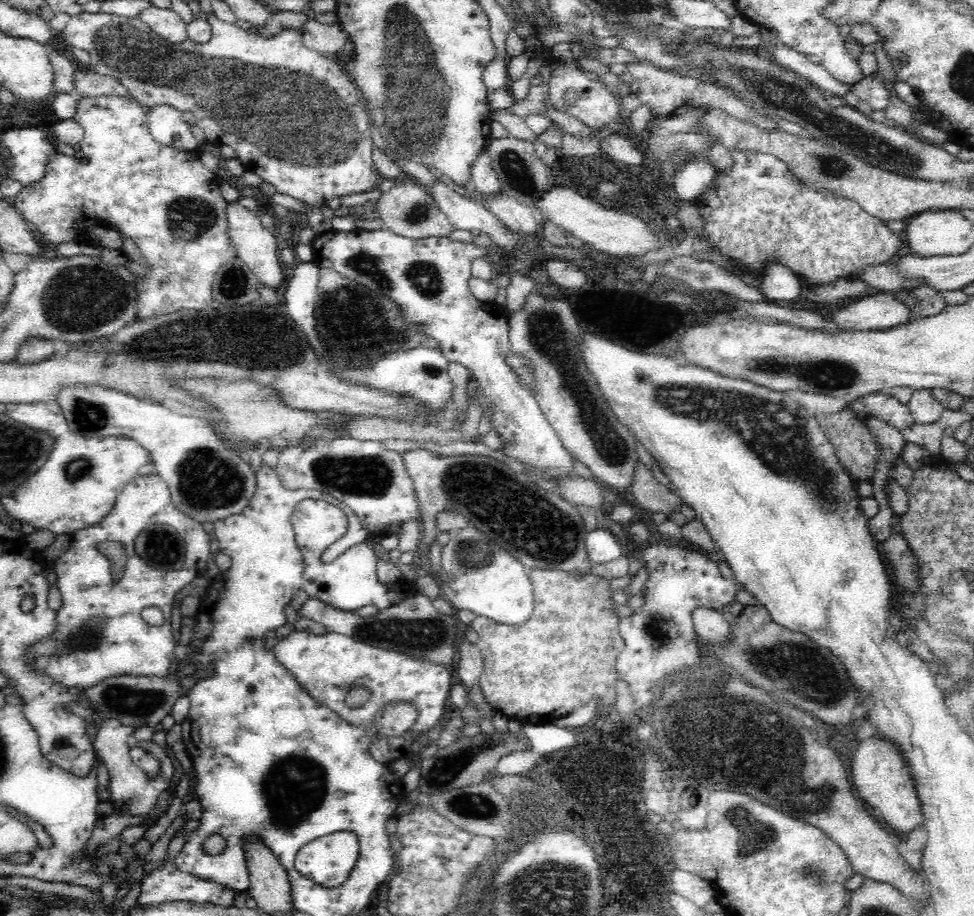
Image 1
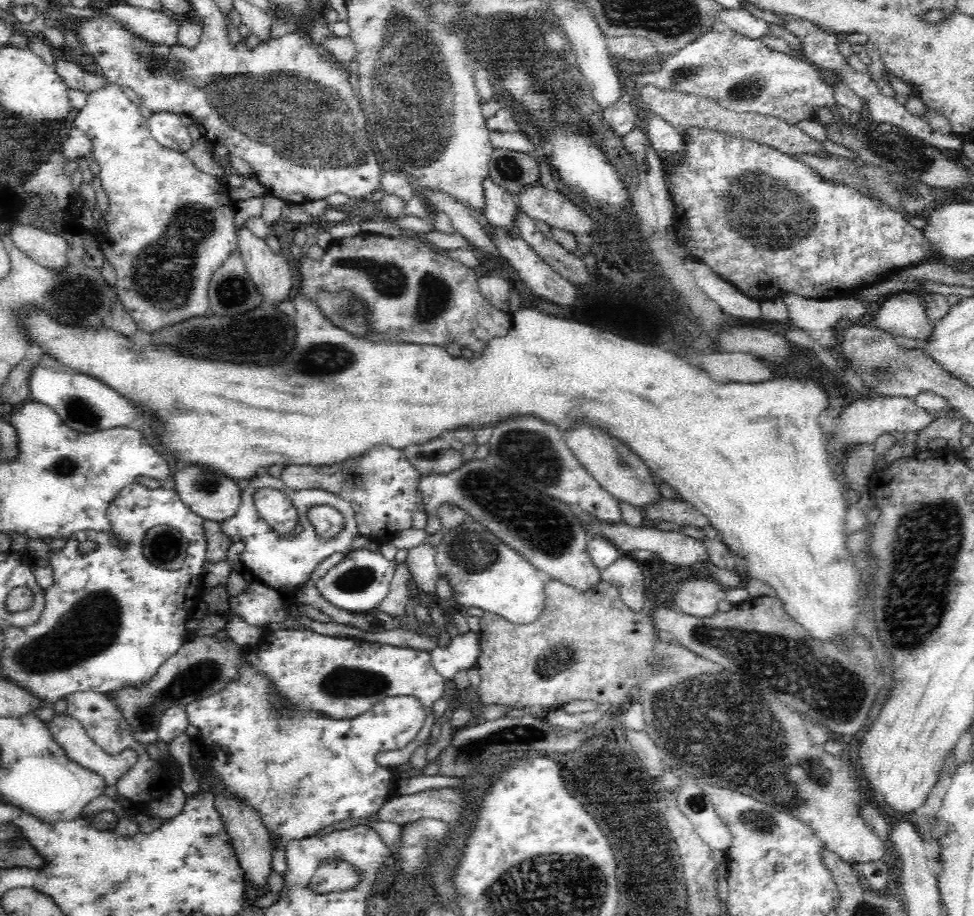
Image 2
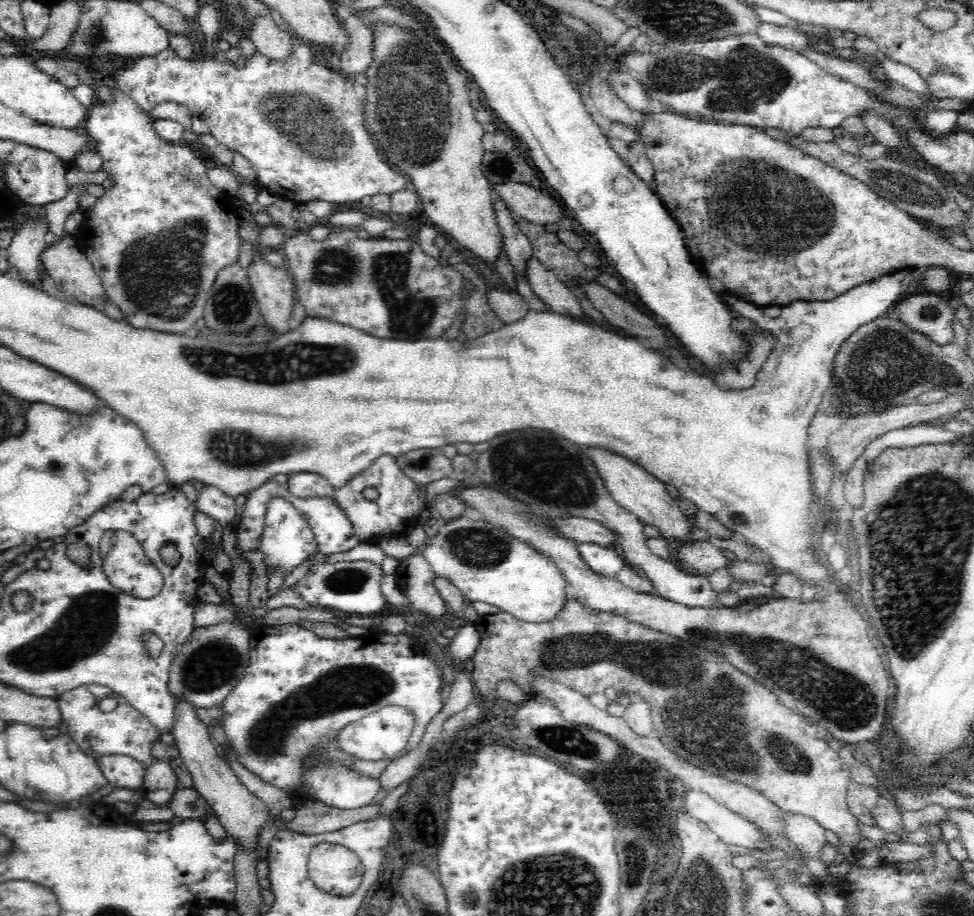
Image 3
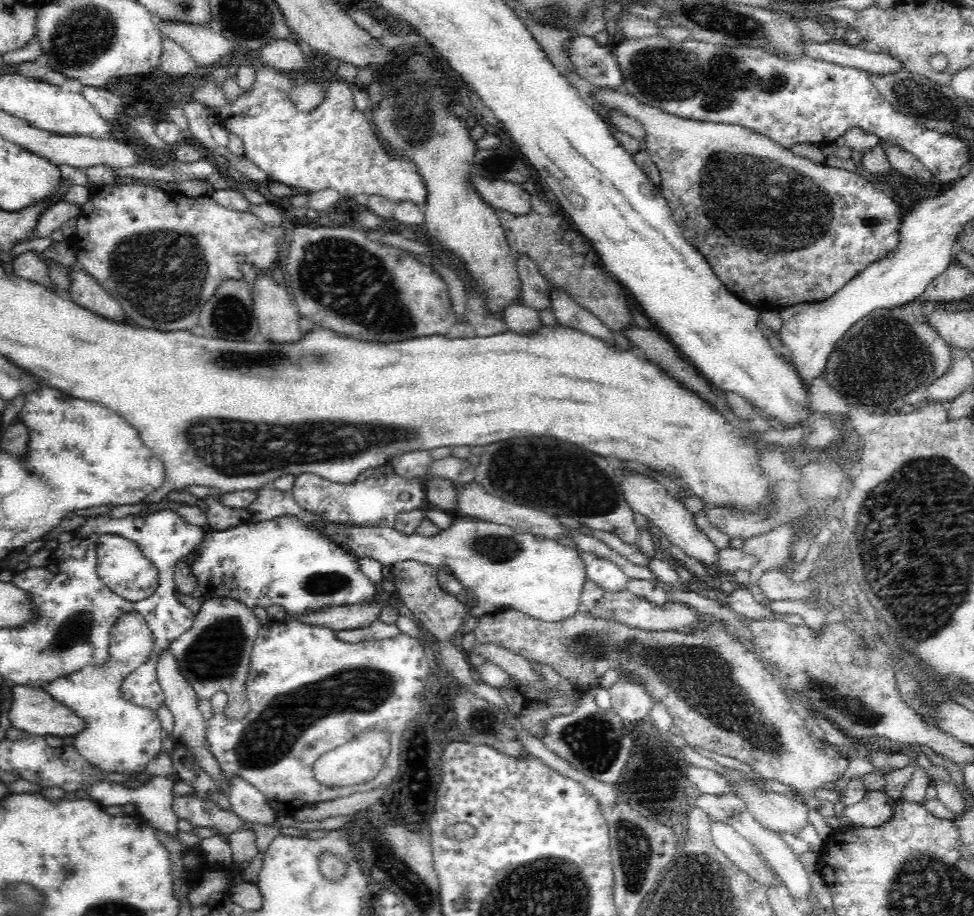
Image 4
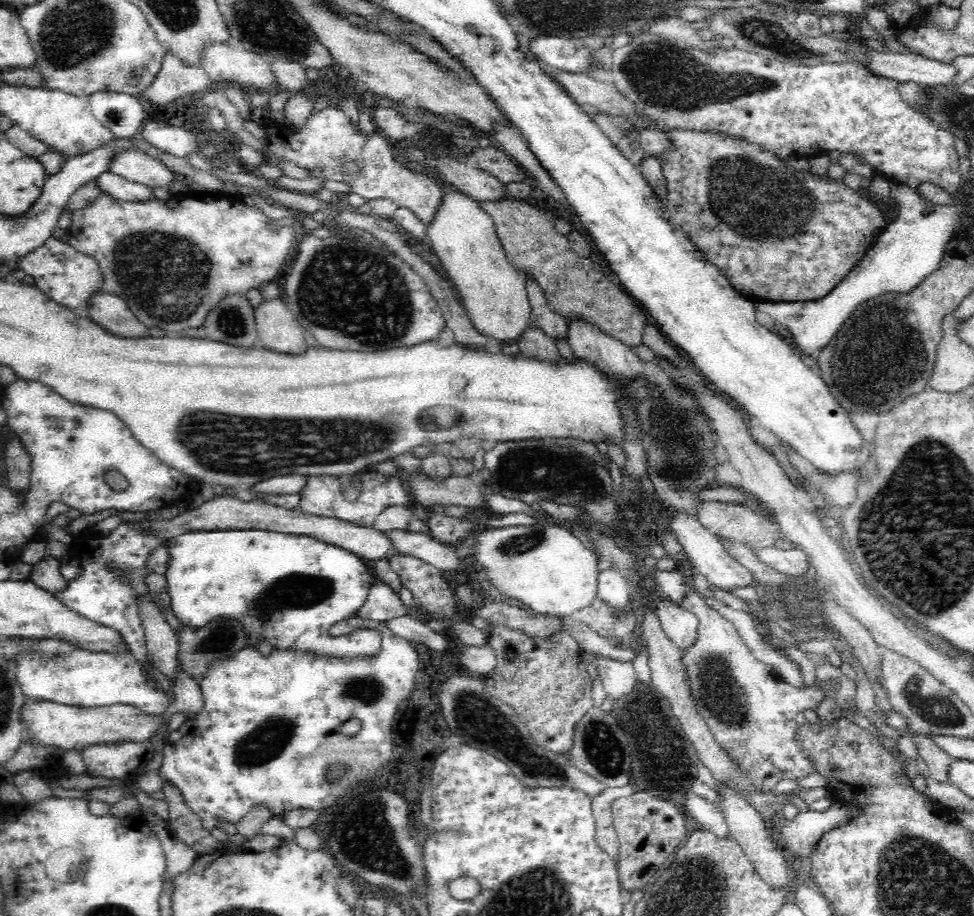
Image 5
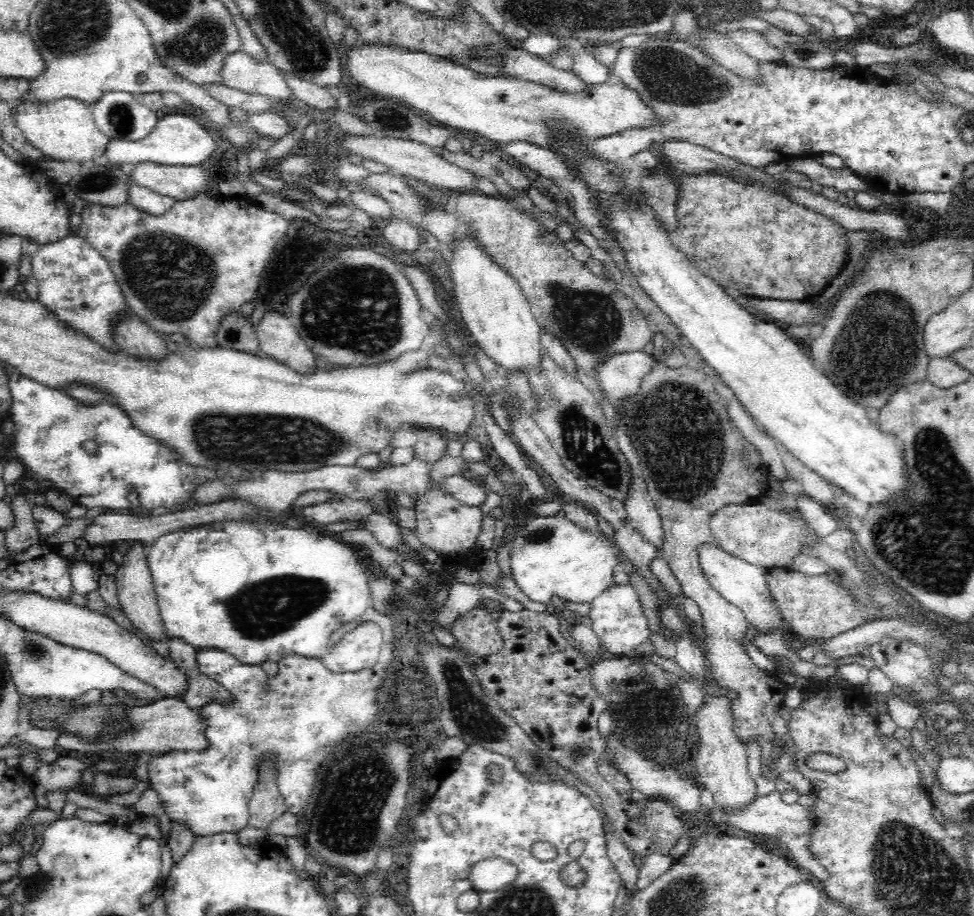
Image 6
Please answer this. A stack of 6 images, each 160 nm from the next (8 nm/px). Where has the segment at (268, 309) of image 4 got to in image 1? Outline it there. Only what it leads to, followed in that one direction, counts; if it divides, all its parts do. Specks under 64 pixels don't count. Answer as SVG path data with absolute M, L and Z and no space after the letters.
M242 201L228 203L226 216L229 237L234 243L237 256L244 261L246 267L258 278L262 286L273 288L276 291L276 288L282 284L284 276L273 232L266 229L258 216L247 210Z

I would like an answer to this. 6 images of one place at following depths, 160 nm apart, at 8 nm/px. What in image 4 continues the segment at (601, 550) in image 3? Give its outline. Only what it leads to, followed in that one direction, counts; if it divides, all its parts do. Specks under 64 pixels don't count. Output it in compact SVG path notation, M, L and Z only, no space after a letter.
M557 536L559 543L570 548L576 548L586 564L586 573L588 578L594 582L598 588L606 592L614 594L627 590L629 578L626 577L624 571L620 569L618 564L614 563L610 558L600 557L594 553L582 549L571 536Z

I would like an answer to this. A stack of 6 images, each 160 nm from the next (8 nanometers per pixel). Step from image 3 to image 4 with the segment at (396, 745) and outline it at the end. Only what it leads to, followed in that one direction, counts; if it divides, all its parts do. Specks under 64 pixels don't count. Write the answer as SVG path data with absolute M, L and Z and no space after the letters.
M366 730L360 736L356 736L353 742L318 757L313 766L313 773L315 779L326 788L348 788L364 784L370 782L382 770L388 754L390 754L390 745L385 732Z

